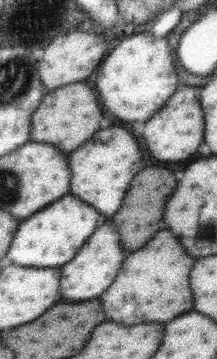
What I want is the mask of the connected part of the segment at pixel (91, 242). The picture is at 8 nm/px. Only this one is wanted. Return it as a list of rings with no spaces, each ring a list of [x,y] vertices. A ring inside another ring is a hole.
[[[106,218],[76,253],[76,256],[61,267],[60,292],[62,300],[81,302],[98,298],[114,282],[114,278],[122,266],[122,260],[124,260],[124,252],[126,252],[115,228],[116,226],[112,224],[110,218]]]

